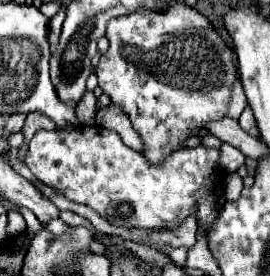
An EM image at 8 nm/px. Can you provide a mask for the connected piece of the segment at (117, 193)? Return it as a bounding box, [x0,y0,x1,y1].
[26,126,226,238]

